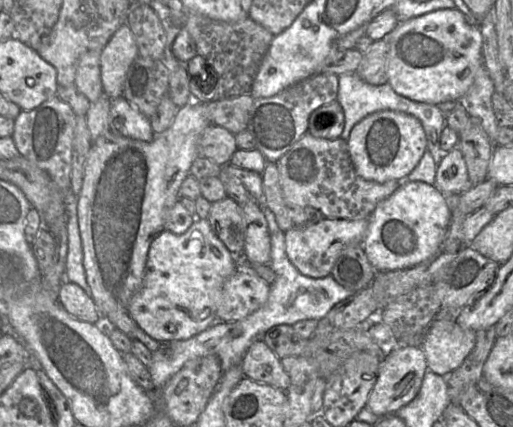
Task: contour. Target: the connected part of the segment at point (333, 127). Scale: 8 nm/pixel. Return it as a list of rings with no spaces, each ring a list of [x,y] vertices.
[[[338,100],[323,105],[309,118],[308,132],[318,138],[337,139],[345,127],[345,115]]]

